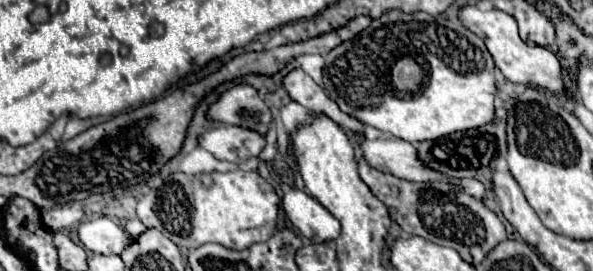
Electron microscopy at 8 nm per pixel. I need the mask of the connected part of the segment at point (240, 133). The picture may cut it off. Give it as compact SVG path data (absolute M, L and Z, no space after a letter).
M217 125L211 131L203 133L199 137L199 143L207 151L211 151L217 159L239 165L241 161L259 157L259 153L265 147L265 137L245 127Z

